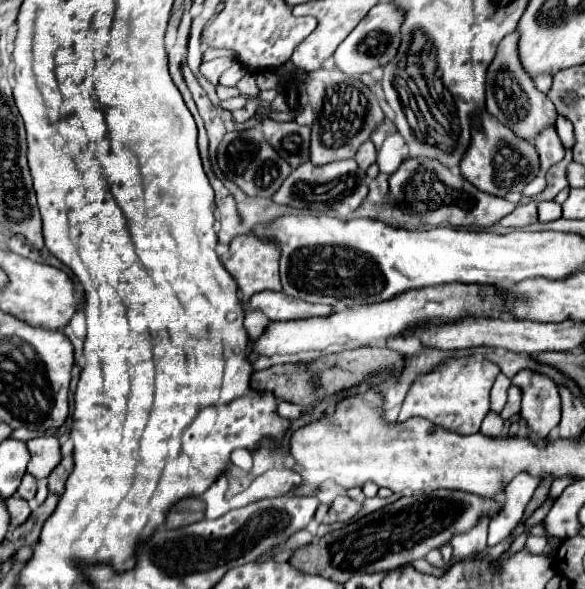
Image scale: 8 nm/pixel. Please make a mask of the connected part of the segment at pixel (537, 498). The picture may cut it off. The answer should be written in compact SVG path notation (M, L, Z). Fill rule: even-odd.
M545 477L545 479L541 481L541 485L535 489L535 493L533 493L531 501L527 503L527 509L525 509L525 515L523 515L521 523L523 523L525 519L529 519L529 517L531 517L531 513L533 513L535 509L539 509L539 507L545 503L545 499L547 499L547 495L549 495L549 487L551 487L551 481L553 481L553 477Z

